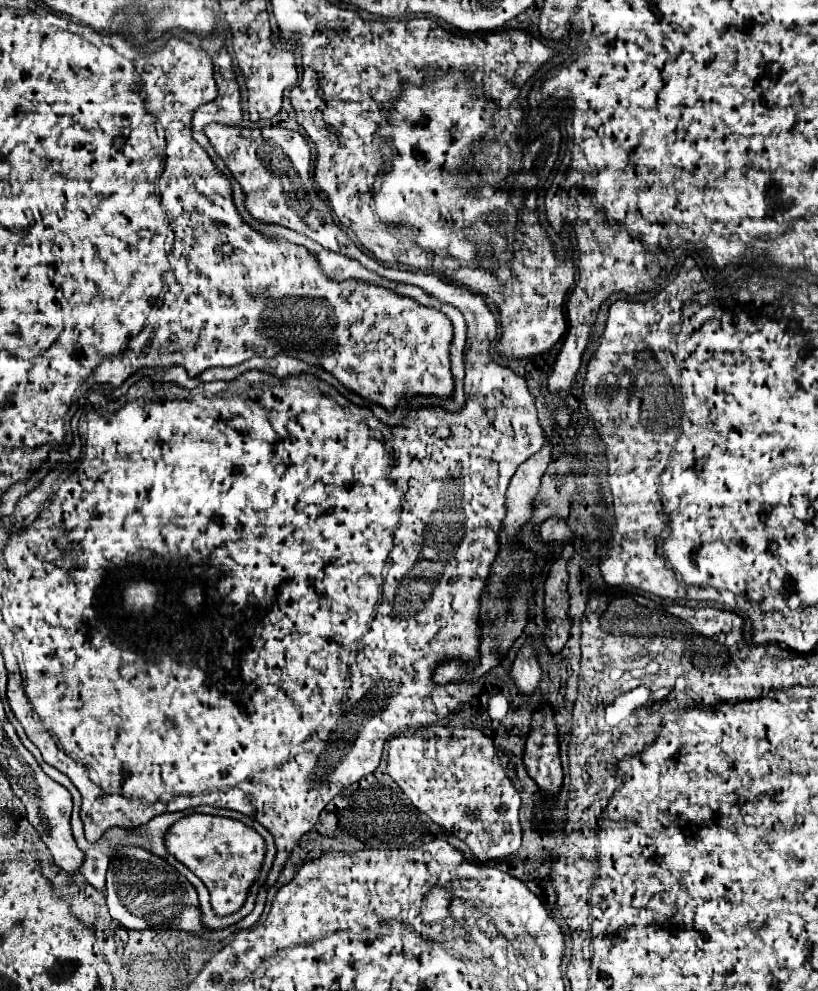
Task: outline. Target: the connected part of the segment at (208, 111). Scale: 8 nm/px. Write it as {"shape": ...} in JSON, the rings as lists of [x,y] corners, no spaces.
{"shape":[[[238,85],[232,91],[220,91],[220,95],[218,95],[218,99],[214,103],[202,105],[198,109],[198,117],[200,117],[200,123],[192,123],[194,135],[198,131],[202,131],[210,123],[224,123],[224,125],[236,127],[240,123],[240,119],[242,119]]]}

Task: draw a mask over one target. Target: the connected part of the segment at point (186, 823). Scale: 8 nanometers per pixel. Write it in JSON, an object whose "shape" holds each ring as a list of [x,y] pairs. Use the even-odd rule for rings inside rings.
{"shape":[[[192,813],[176,821],[164,835],[164,845],[182,865],[186,865],[210,891],[210,905],[218,917],[240,911],[246,903],[248,891],[260,875],[266,843],[254,827],[236,819]]]}

